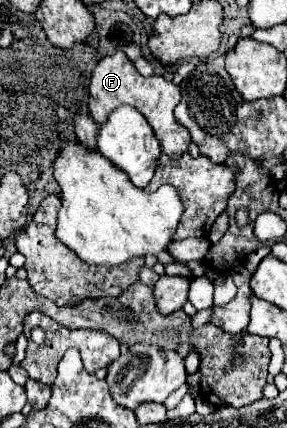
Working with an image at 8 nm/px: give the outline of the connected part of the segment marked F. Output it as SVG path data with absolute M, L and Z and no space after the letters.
M115 51L107 57L103 57L97 67L91 71L91 83L89 83L89 115L95 123L105 123L105 117L119 105L131 105L135 107L143 117L147 117L147 123L153 127L161 149L171 159L181 157L187 153L187 145L191 143L189 131L173 117L173 109L177 107L181 97L179 87L173 81L167 81L159 75L143 77L133 63L127 59L125 53Z

